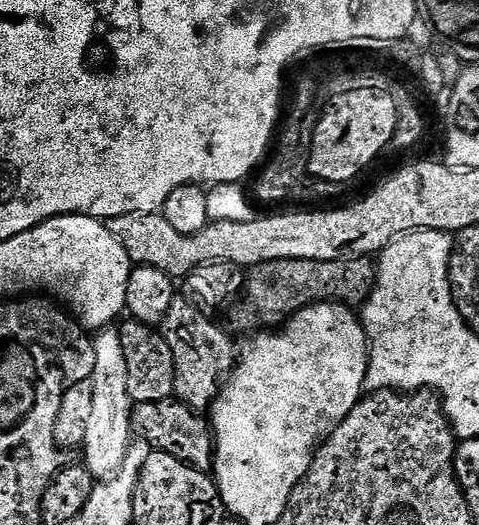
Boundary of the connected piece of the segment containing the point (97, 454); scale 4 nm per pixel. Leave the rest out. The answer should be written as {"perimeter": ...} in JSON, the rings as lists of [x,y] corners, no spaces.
{"perimeter":[[[105,328],[93,338],[95,368],[92,380],[95,386],[95,404],[83,451],[84,461],[121,462],[129,454],[129,437],[134,437],[133,407],[129,397],[129,358],[125,354],[125,340],[116,329]]]}

